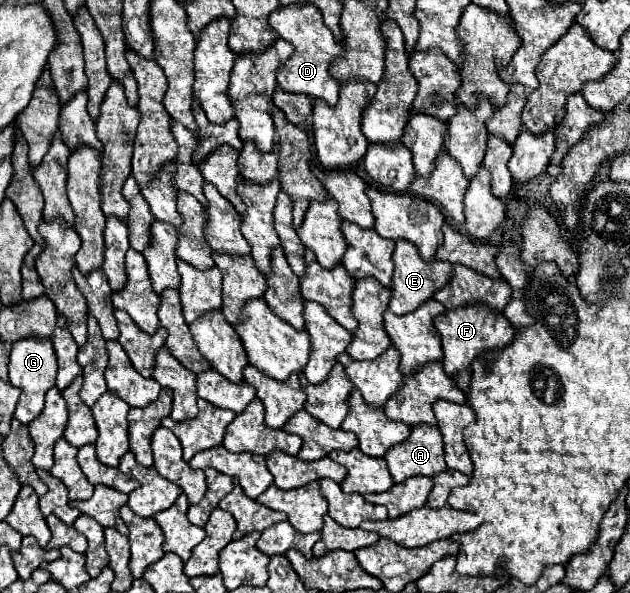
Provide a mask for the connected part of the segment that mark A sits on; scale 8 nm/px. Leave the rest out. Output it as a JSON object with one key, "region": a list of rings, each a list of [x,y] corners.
{"region":[[[416,424],[410,430],[410,436],[394,444],[386,452],[384,460],[394,482],[404,482],[410,476],[432,476],[440,470],[446,470],[442,436],[438,426]]]}

